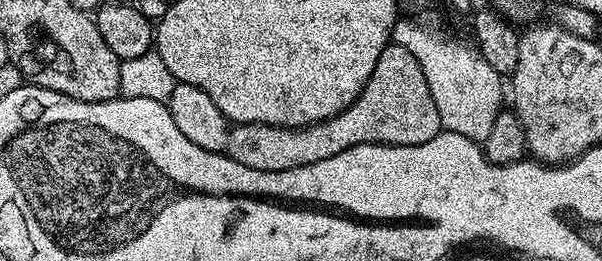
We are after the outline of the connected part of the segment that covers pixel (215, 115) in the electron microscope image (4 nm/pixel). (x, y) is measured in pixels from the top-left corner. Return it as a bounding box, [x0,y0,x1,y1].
[167,43,443,171]

